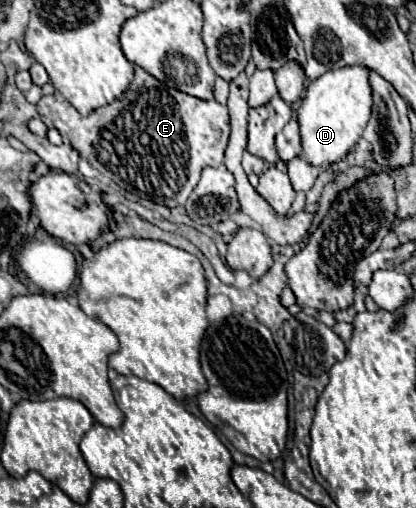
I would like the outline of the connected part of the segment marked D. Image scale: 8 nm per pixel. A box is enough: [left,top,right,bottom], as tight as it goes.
[298,65,372,167]

